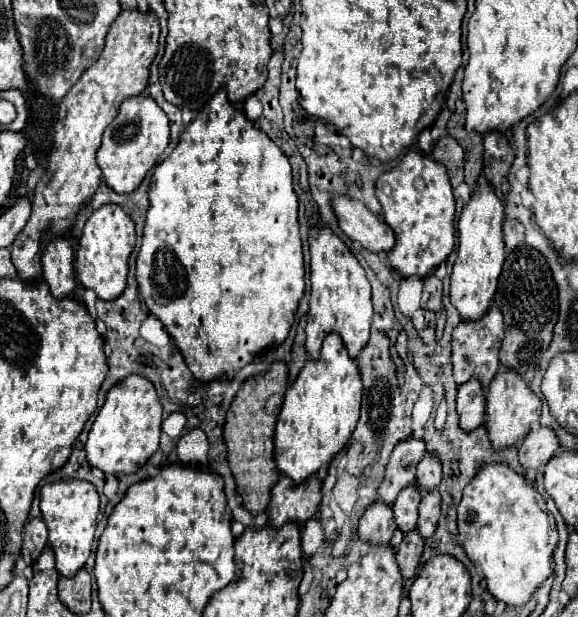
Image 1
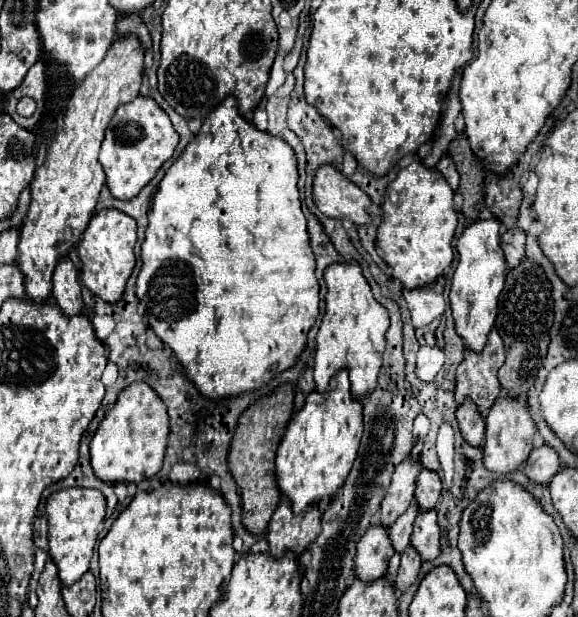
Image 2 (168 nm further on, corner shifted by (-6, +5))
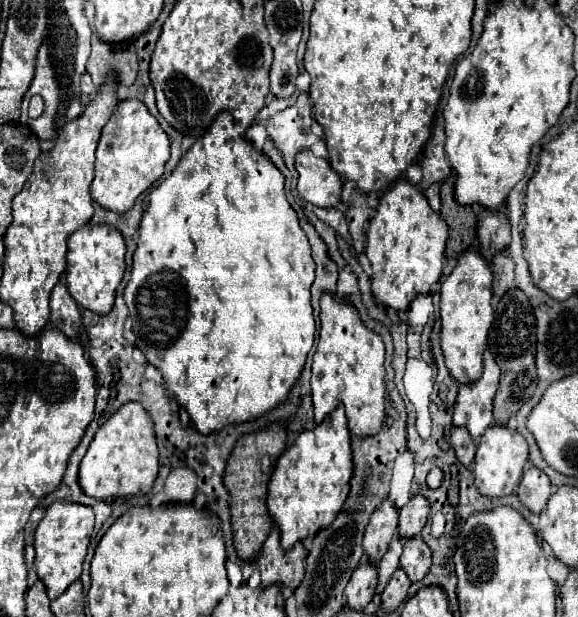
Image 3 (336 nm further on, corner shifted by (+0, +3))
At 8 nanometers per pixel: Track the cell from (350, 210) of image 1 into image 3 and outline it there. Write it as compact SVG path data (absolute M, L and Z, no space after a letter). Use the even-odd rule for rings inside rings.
M302 150L296 156L298 170L298 194L318 206L334 208L342 198L342 178L332 170L330 162L316 158L310 150Z

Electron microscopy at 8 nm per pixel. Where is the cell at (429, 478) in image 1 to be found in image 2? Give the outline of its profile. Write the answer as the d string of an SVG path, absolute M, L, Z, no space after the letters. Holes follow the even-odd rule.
M422 470L420 476L418 476L418 482L416 482L416 504L420 510L434 510L438 500L440 500L440 494L442 494L442 482L440 482L440 476L432 470Z

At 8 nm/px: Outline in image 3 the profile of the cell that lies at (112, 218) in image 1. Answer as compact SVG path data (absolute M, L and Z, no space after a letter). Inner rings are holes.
M86 224L78 228L70 240L68 240L68 266L66 266L66 286L72 298L96 312L96 314L108 314L114 306L116 286L122 282L124 276L124 254L126 244L120 232L116 228L108 228L106 224Z

